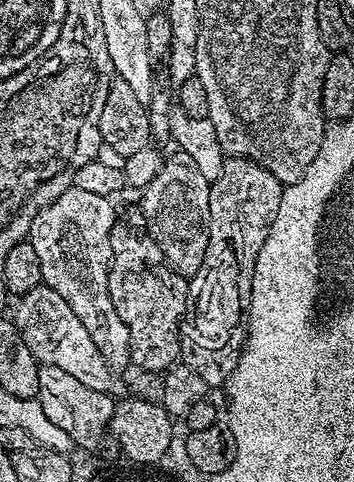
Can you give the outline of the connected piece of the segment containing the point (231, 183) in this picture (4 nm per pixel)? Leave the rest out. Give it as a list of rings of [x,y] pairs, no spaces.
[[[229,158],[224,164],[222,173],[217,179],[211,180],[212,188],[210,189],[210,221],[208,222],[208,244],[206,245],[206,257],[204,264],[198,269],[198,273],[191,276],[190,279],[190,306],[186,312],[186,322],[182,327],[182,339],[180,344],[180,354],[182,362],[190,369],[194,369],[194,373],[198,373],[198,377],[202,377],[202,381],[206,381],[209,388],[223,388],[227,384],[228,379],[232,376],[232,370],[236,367],[236,360],[241,354],[241,348],[244,346],[244,337],[246,334],[245,324],[248,322],[248,310],[251,307],[252,297],[252,277],[256,262],[258,261],[258,253],[262,249],[262,245],[266,241],[266,237],[272,233],[272,222],[278,213],[278,205],[280,199],[284,195],[284,187],[274,177],[274,173],[270,173],[265,167],[253,161],[253,159],[237,159]]]

